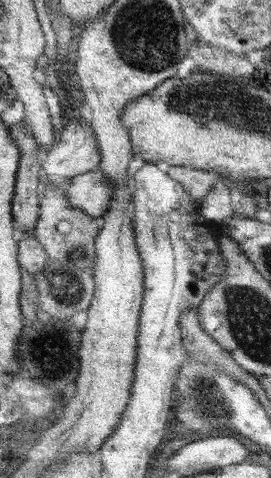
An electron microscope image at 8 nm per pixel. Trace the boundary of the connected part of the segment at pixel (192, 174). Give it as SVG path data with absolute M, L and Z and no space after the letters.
M170 166L168 173L171 178L183 183L187 193L198 202L209 194L219 178L222 179L221 173L191 167Z

